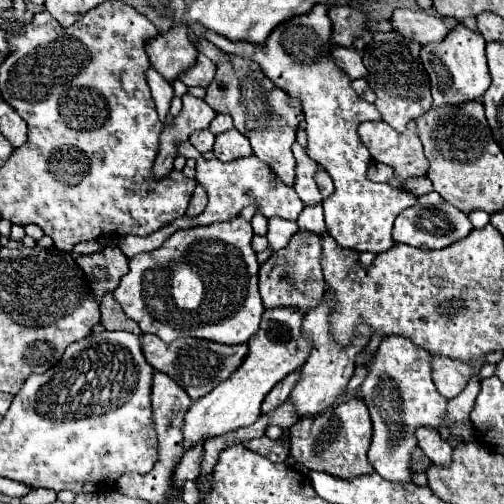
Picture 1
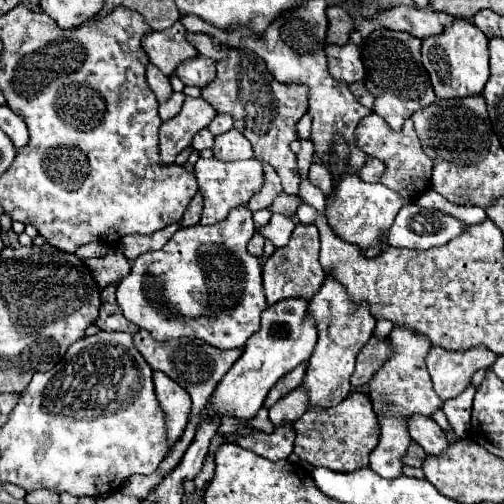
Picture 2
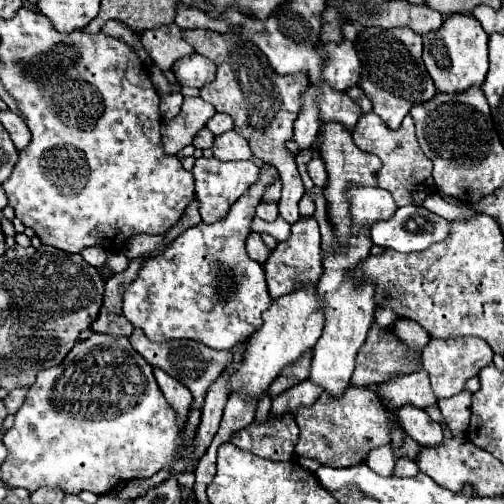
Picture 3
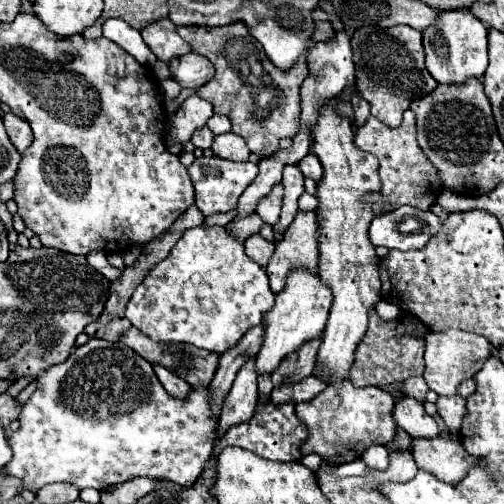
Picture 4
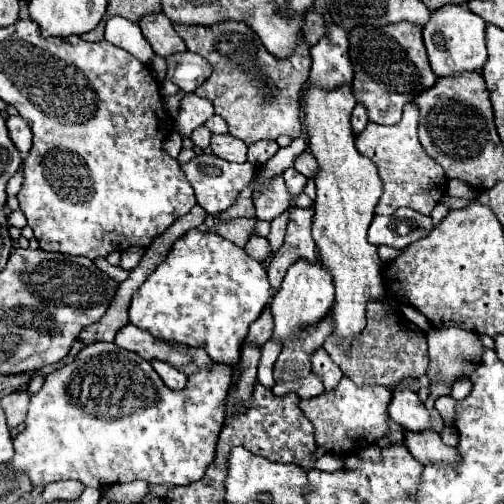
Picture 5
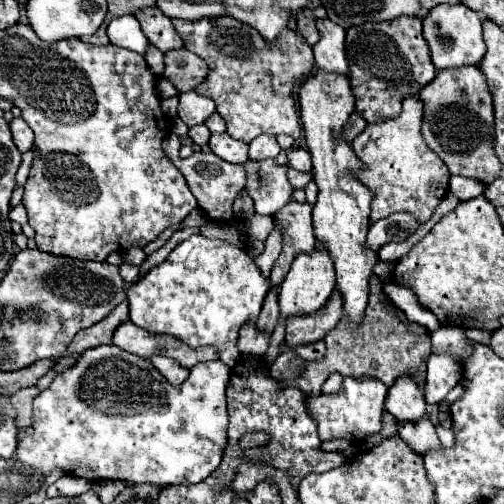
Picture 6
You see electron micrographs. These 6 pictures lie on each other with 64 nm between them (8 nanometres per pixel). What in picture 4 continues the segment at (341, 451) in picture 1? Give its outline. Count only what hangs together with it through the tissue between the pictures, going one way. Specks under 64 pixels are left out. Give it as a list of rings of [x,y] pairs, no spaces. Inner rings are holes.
[[[348,380],[340,388],[328,386],[308,404],[296,404],[296,416],[308,430],[308,438],[300,446],[304,456],[318,454],[324,462],[346,464],[362,458],[366,448],[388,444],[396,436],[396,420],[392,416],[394,396],[376,386],[356,388]]]

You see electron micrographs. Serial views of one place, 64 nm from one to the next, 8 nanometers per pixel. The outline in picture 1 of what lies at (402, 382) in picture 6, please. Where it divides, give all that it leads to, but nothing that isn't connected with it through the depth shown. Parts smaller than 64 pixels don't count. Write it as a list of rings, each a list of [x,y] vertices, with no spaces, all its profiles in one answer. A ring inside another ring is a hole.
[[[420,428],[420,432],[416,432],[416,438],[418,438],[418,446],[432,460],[432,464],[442,466],[442,468],[452,464],[452,448],[448,446],[448,442],[444,442],[440,438],[438,432],[430,432],[428,428]]]

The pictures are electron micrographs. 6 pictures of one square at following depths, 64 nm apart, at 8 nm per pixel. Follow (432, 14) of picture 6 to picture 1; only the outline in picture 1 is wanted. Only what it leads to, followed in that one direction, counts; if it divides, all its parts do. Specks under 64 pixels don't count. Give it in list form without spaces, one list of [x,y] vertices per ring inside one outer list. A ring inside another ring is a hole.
[[[458,24],[440,44],[430,44],[422,48],[422,64],[430,78],[430,90],[432,90],[432,108],[444,108],[444,106],[456,106],[472,100],[480,100],[490,86],[490,74],[486,66],[484,56],[486,40],[462,24]]]

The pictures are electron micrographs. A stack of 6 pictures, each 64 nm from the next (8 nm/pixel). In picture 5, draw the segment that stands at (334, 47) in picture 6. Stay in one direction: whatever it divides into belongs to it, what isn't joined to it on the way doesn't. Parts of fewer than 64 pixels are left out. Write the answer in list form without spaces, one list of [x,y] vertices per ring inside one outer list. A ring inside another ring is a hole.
[[[328,24],[328,36],[310,46],[312,70],[306,86],[318,86],[322,90],[336,90],[344,84],[352,84],[354,72],[348,56],[348,34],[336,24]]]

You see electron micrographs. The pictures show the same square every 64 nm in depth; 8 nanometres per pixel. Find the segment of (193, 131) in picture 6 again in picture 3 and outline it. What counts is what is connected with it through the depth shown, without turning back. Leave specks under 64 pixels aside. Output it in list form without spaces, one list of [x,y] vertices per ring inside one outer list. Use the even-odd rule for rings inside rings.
[[[202,128],[196,136],[194,136],[194,148],[200,148],[200,150],[204,150],[204,148],[212,148],[212,144],[214,144],[214,134],[212,132],[208,132],[208,128]]]

